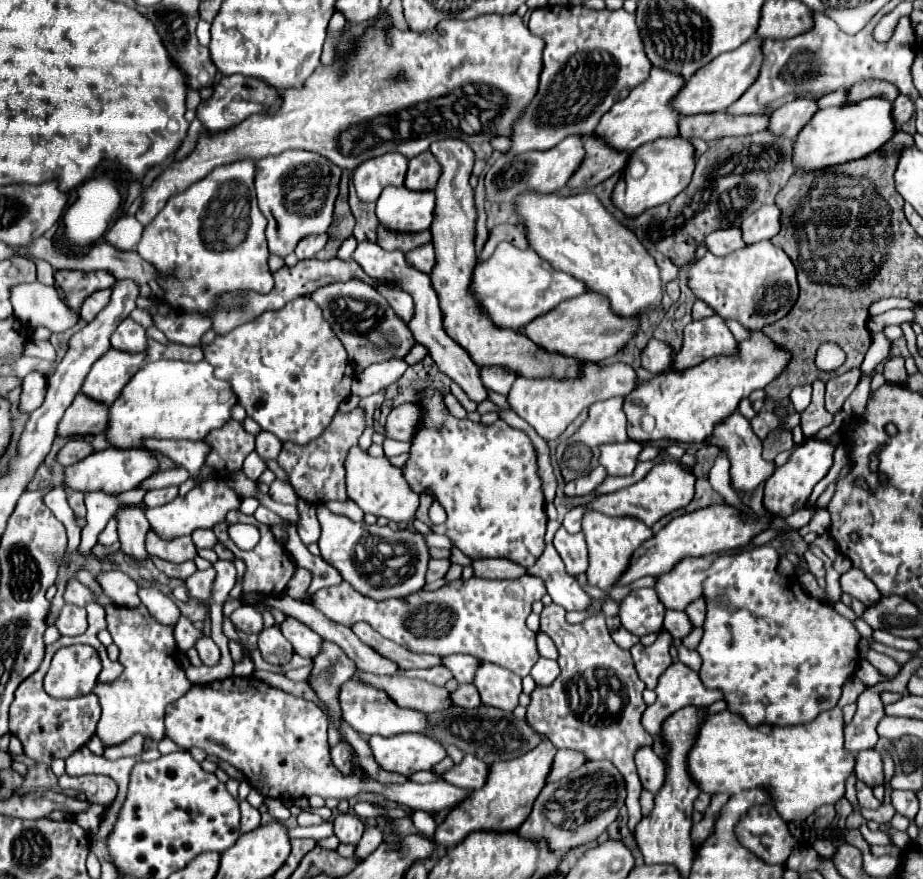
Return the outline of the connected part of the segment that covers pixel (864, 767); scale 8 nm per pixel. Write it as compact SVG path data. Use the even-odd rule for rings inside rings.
M867 749L867 751L859 751L857 753L857 765L855 765L855 775L859 781L863 781L869 787L877 787L883 785L885 775L883 775L883 761L881 761L881 753L877 753L875 749Z

